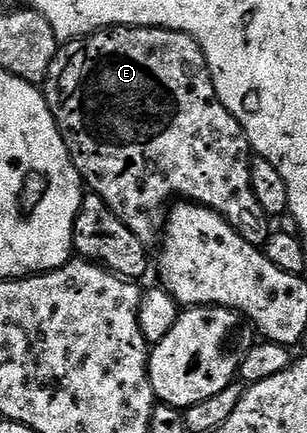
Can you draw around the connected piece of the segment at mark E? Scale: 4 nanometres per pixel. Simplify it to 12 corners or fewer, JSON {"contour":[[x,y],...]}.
{"contour":[[107,27],[44,94],[83,184],[159,242],[174,197],[253,247],[250,142],[192,37]]}

